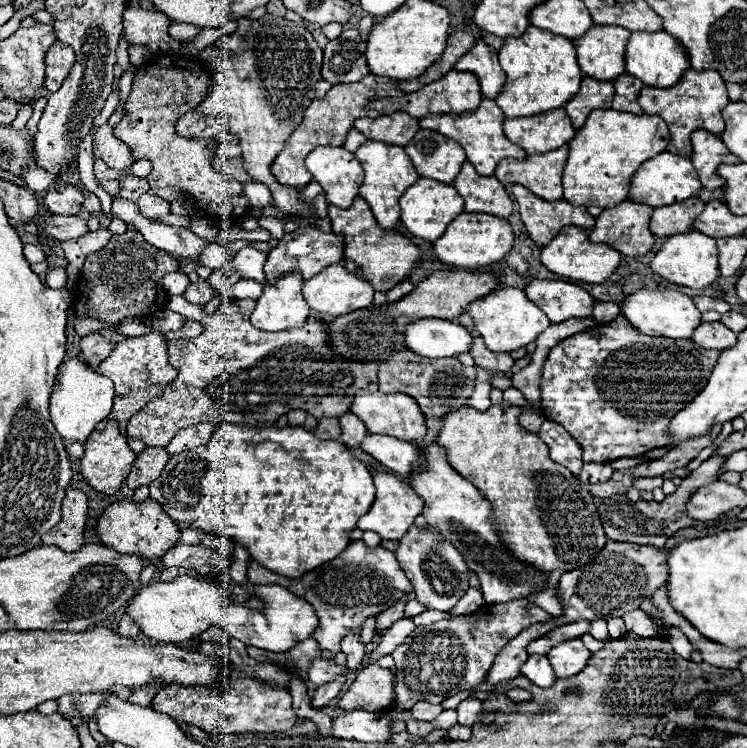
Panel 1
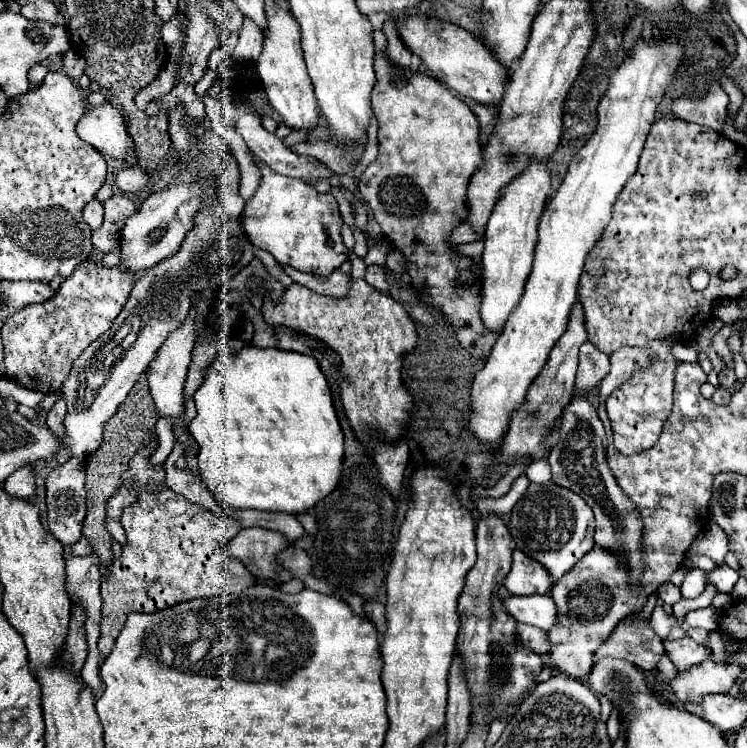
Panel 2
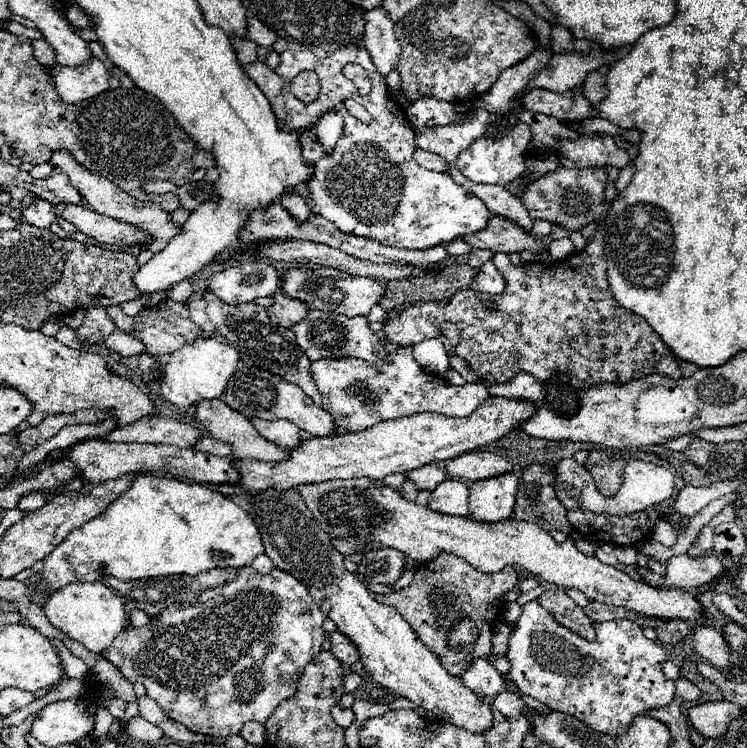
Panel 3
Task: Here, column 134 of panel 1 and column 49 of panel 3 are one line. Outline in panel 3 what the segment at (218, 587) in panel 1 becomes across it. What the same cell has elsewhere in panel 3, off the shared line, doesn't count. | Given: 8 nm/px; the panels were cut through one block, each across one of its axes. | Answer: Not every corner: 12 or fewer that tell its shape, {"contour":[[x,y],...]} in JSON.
{"contour":[[74,582],[42,608],[90,652],[106,650],[128,614],[102,582]]}

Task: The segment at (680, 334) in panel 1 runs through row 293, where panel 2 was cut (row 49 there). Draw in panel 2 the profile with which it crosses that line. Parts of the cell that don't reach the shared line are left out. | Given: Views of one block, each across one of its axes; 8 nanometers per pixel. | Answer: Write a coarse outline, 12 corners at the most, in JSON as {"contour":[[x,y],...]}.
{"contour":[[640,40],[540,218],[524,296],[472,380],[504,440],[564,334],[586,254],[638,168],[682,50]]}

